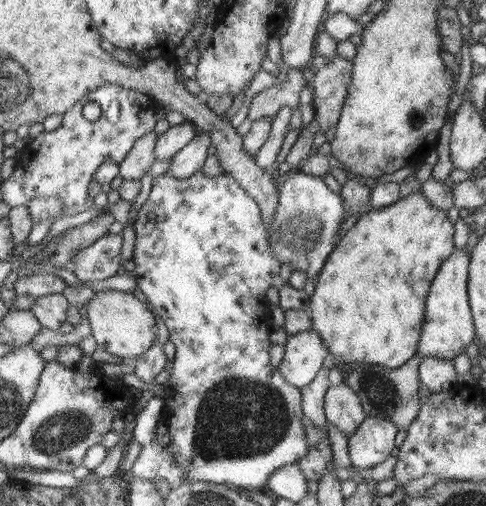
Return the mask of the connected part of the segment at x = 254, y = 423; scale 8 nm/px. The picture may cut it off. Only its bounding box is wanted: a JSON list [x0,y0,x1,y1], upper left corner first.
[133,170,308,489]

